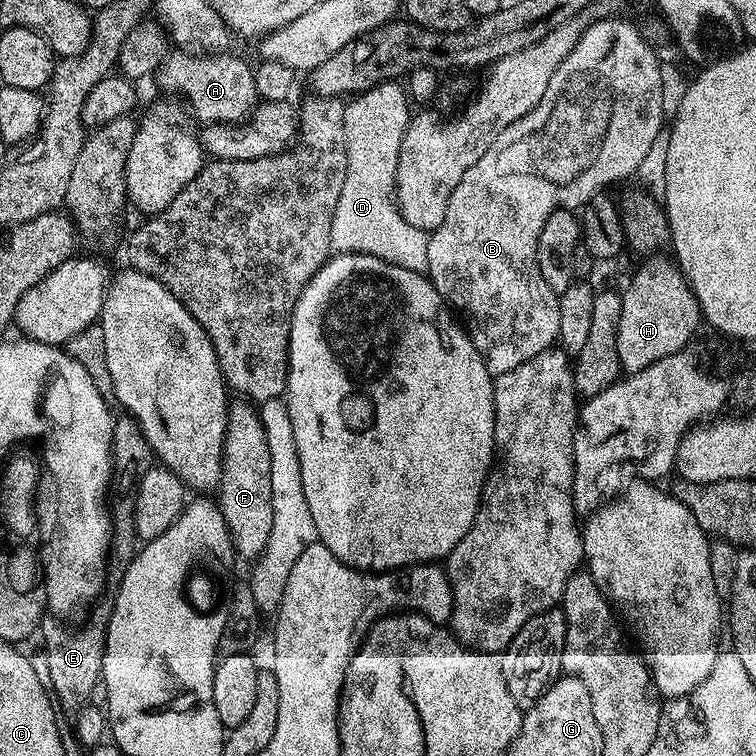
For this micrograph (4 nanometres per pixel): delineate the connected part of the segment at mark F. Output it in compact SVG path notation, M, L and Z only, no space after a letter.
M236 403L228 409L218 503L232 536L235 555L252 562L264 555L266 542L270 542L270 526L274 526L274 498L270 498L270 449L266 446L266 432L262 430L259 411L251 403Z

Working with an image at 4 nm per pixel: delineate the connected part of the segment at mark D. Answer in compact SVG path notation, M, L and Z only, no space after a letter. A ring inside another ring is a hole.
M396 82L377 84L345 103L346 182L342 182L342 194L338 194L338 206L330 222L330 242L333 253L370 254L424 274L428 271L429 233L406 222L396 204L398 154L408 129L408 104L409 93Z

